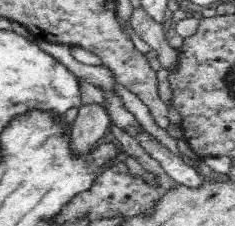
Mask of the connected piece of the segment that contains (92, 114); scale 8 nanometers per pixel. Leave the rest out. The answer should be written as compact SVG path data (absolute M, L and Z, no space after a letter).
M82 104L70 130L72 154L83 156L89 152L96 141L102 139L110 123L108 112L102 105Z

